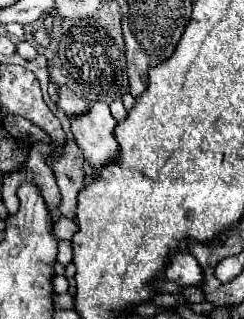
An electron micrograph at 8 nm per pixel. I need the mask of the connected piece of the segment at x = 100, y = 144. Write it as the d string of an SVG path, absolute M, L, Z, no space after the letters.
M98 101L88 109L88 113L70 119L74 139L90 167L100 169L102 165L118 161L120 147L114 139L114 127L118 121L112 117L108 103Z

